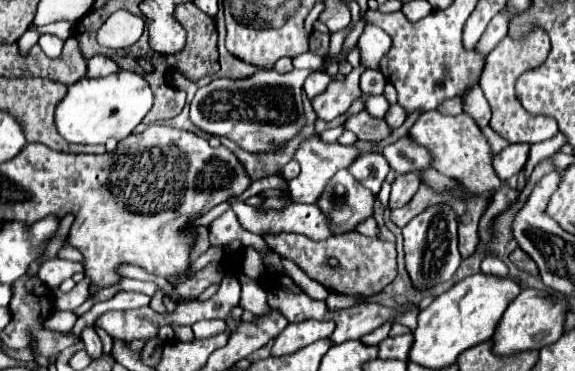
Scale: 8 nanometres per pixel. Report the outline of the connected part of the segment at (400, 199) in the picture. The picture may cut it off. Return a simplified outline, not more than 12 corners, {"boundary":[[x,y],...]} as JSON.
{"boundary":[[415,173],[397,175],[389,209],[407,205],[419,189]]}

